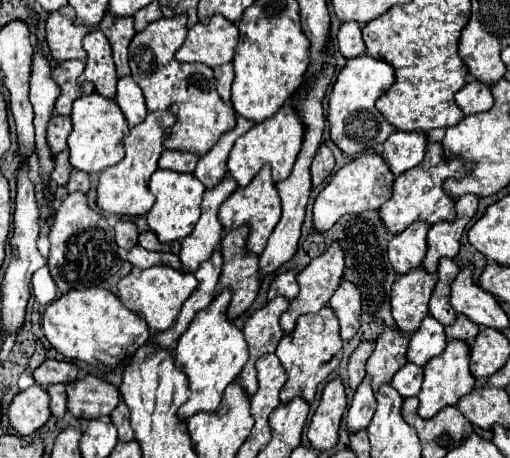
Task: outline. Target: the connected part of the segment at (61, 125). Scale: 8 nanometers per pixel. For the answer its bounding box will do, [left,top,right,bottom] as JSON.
[48,115,72,155]

